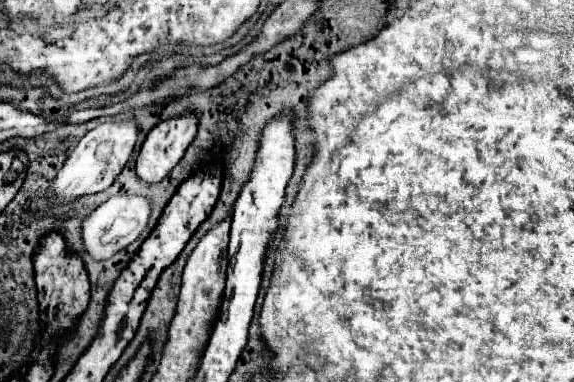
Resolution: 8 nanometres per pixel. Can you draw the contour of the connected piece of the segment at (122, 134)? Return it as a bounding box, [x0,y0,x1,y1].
[51,119,139,203]

